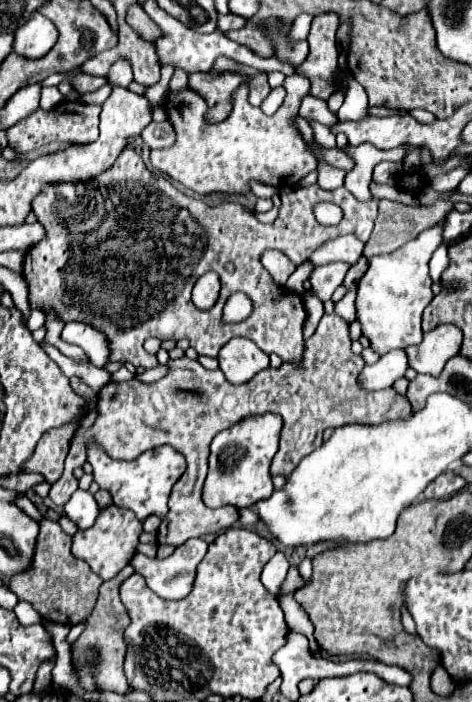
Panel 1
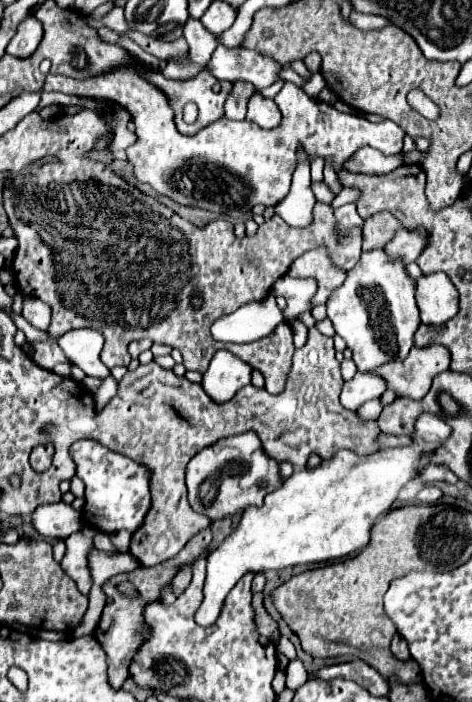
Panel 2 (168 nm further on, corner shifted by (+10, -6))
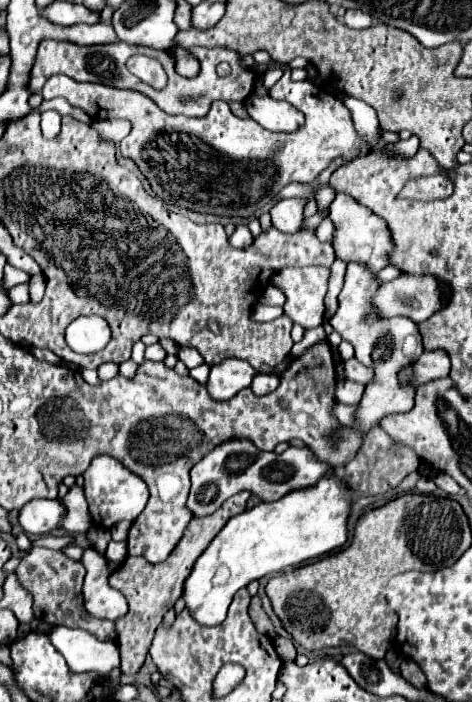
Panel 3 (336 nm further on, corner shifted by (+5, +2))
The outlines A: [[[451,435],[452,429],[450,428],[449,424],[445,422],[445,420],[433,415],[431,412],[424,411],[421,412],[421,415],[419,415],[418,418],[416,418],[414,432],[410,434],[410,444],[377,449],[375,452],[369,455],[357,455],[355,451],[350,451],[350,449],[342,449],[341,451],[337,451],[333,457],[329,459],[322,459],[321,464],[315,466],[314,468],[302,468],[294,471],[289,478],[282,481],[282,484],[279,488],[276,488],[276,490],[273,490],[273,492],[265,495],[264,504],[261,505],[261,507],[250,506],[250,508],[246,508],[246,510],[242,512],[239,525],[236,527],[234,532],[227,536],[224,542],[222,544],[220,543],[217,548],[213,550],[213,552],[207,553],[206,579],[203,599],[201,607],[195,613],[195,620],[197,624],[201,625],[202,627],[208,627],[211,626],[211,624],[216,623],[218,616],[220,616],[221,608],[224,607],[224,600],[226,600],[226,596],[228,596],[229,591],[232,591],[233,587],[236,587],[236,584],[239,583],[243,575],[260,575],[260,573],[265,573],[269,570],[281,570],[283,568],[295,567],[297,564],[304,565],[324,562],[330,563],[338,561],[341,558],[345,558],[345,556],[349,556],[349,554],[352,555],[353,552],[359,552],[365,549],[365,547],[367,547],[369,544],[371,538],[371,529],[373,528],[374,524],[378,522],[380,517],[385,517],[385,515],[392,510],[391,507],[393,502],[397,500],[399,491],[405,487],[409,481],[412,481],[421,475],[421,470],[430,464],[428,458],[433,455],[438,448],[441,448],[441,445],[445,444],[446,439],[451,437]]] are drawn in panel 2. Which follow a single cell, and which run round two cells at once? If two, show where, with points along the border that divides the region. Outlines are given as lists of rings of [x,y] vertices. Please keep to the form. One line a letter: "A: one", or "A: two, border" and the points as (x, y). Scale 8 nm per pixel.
A: one

